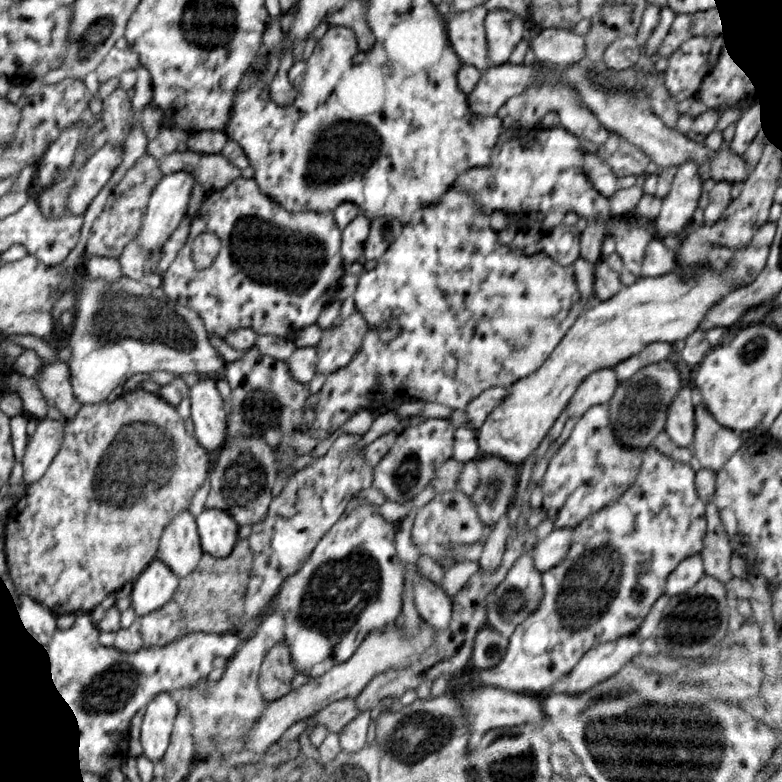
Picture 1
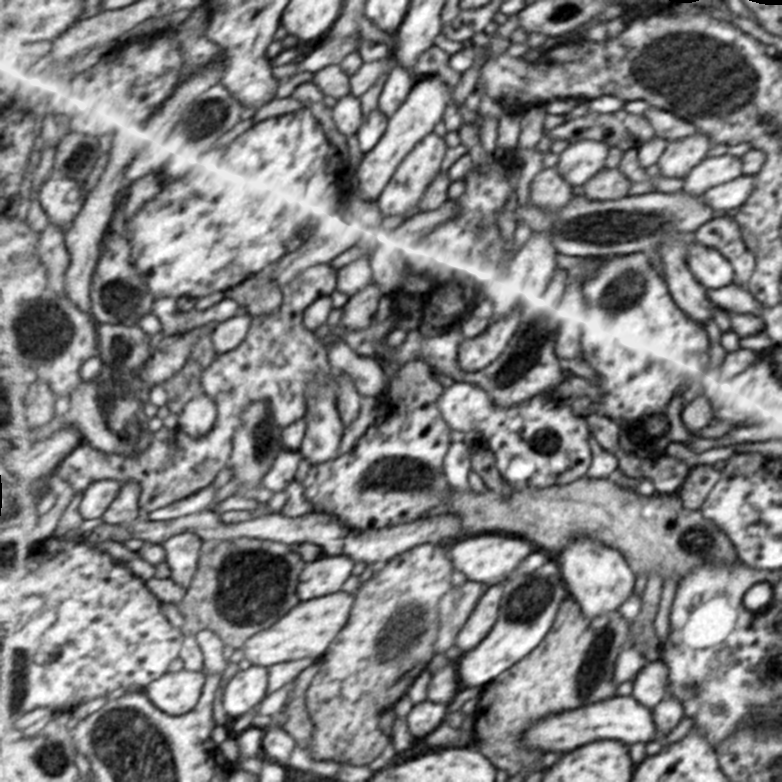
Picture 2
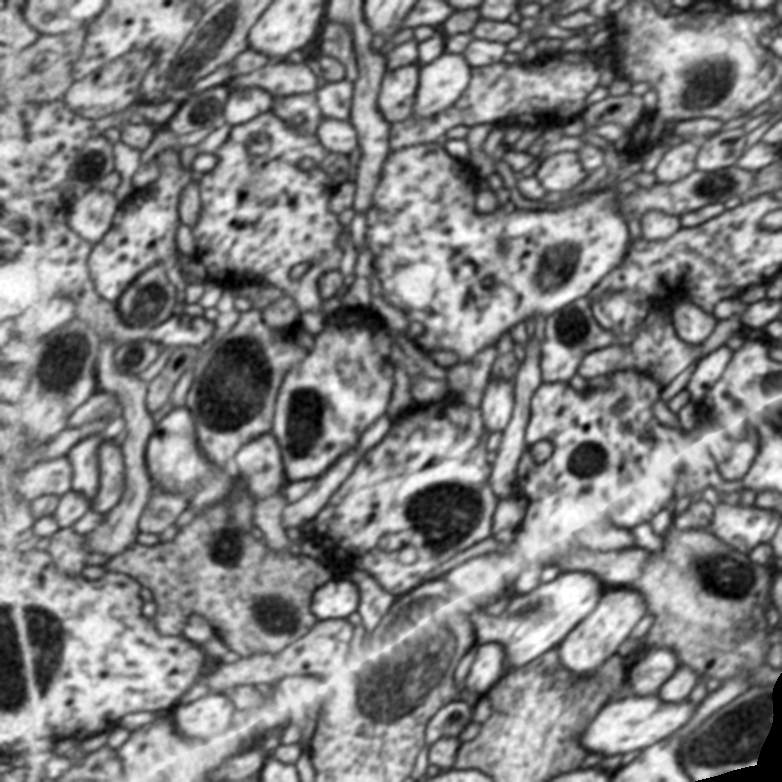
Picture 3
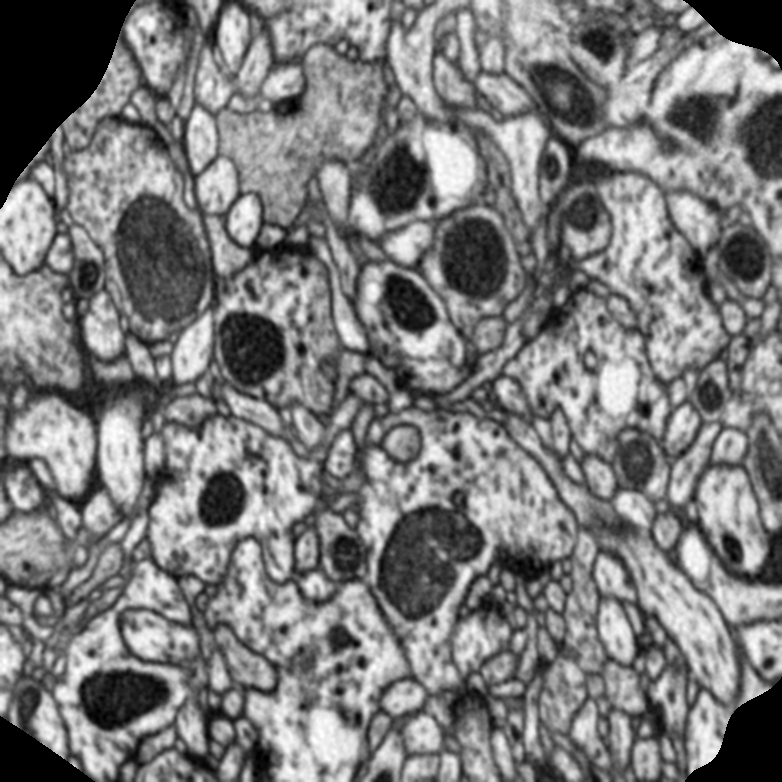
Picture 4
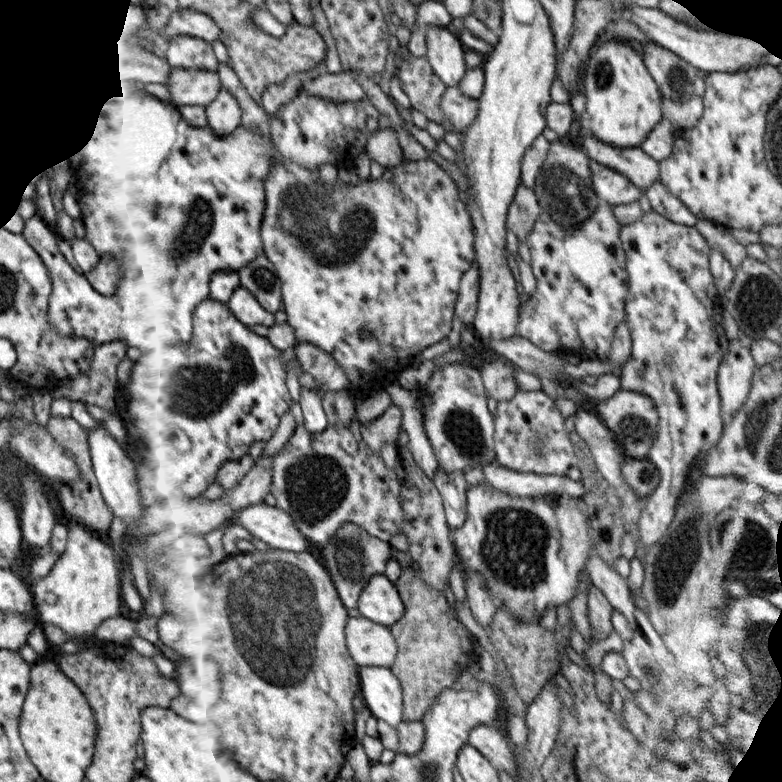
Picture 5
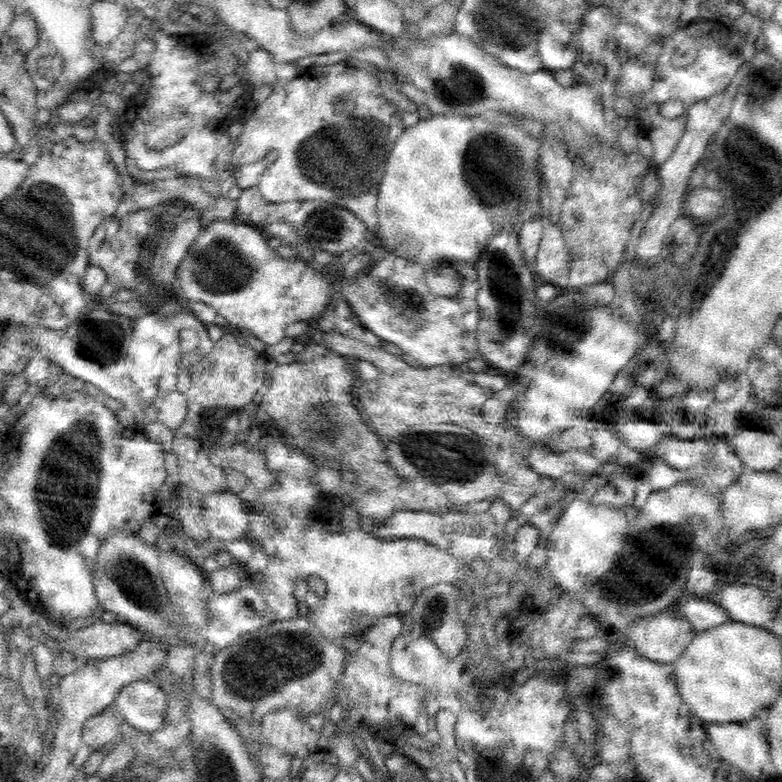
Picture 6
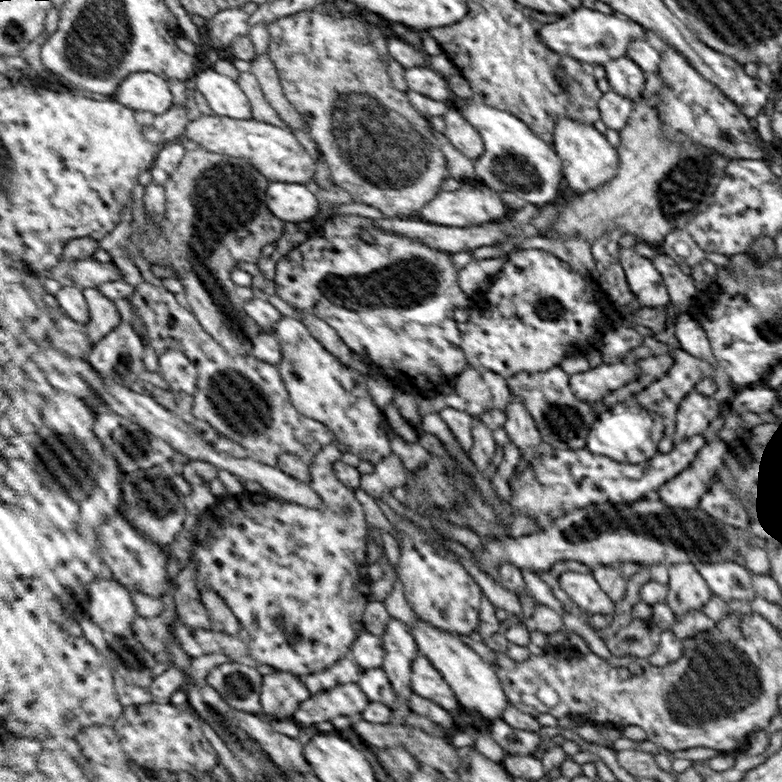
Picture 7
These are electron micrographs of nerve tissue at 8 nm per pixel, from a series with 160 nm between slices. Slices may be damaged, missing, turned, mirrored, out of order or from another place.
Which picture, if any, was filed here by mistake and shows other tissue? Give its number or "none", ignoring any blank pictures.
6

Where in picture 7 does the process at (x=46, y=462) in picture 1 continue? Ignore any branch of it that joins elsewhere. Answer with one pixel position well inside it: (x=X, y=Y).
(x=421, y=80)

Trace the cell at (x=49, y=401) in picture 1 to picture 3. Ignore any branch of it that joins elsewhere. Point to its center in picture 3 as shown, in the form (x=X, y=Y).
(x=486, y=672)

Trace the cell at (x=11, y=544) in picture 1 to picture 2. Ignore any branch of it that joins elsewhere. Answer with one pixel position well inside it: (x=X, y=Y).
(x=381, y=649)

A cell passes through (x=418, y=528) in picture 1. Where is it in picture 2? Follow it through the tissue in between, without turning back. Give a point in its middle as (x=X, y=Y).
(x=281, y=353)

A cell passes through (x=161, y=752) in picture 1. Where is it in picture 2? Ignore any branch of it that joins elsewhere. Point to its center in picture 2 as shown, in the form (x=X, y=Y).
(x=176, y=692)

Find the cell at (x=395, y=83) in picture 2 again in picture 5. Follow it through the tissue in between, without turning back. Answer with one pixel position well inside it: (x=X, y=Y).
(x=460, y=111)

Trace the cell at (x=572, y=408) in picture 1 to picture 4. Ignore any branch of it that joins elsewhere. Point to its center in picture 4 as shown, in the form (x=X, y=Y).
(x=601, y=480)

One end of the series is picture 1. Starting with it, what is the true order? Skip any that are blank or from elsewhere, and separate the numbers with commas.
1, 5, 4, 3, 7, 2

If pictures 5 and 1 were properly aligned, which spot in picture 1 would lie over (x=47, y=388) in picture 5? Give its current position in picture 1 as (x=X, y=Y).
(x=170, y=124)

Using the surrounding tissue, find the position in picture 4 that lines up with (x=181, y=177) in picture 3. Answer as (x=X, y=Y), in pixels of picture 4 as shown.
(x=673, y=335)

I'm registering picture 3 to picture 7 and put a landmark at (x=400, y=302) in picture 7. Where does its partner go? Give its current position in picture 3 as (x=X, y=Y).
(x=433, y=483)

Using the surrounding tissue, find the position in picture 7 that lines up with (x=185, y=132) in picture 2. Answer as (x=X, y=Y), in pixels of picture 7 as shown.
(x=219, y=678)

